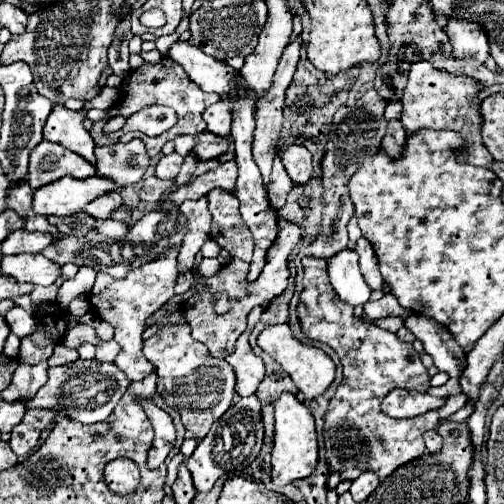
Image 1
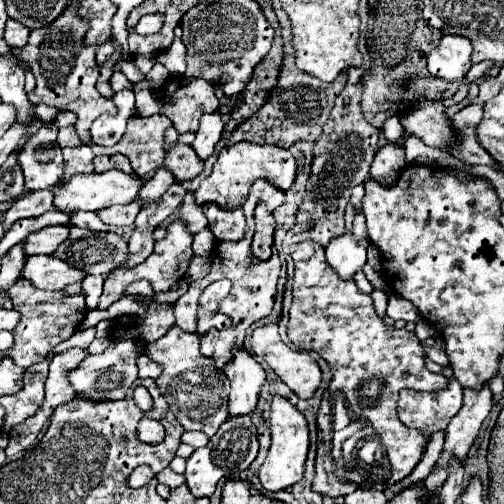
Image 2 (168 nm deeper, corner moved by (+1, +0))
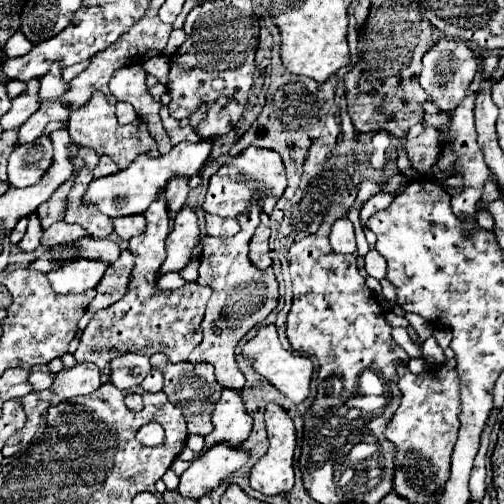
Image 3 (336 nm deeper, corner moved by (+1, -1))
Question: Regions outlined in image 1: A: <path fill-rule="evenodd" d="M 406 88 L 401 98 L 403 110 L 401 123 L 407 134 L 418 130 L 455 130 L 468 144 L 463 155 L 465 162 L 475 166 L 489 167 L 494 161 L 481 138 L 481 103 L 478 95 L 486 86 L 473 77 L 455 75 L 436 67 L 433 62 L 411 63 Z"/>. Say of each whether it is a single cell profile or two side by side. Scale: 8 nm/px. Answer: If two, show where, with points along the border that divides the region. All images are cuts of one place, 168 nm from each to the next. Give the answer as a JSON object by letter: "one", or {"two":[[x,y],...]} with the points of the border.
{"A":"one"}

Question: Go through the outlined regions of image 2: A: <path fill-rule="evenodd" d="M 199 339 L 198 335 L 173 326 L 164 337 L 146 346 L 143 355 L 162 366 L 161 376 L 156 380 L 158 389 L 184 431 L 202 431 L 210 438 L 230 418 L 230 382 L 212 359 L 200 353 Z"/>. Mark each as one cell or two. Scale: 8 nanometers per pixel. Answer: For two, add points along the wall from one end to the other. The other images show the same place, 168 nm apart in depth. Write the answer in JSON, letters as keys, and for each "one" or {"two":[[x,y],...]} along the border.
{"A":"one"}

